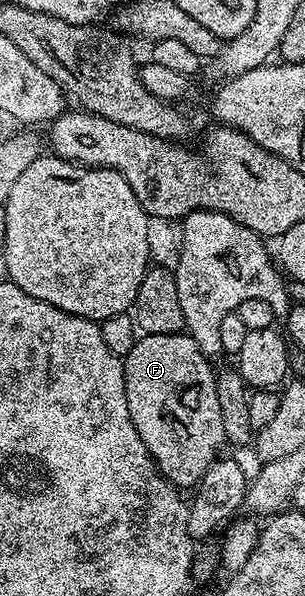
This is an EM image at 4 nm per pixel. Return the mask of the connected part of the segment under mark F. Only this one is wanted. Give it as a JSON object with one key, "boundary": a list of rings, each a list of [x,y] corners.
{"boundary":[[[187,333],[180,335],[141,335],[137,344],[123,356],[125,364],[125,392],[127,409],[135,425],[135,433],[147,445],[151,457],[162,475],[178,489],[196,488],[197,482],[222,454],[221,445],[226,442],[220,417],[214,368],[210,360],[195,345]]]}

